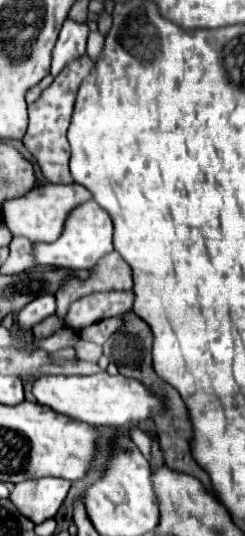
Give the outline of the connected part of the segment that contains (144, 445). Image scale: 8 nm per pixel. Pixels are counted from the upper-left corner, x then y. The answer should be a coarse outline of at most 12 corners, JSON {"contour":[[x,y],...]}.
{"contour":[[137,424],[130,434],[142,454],[151,459],[151,440]]}

